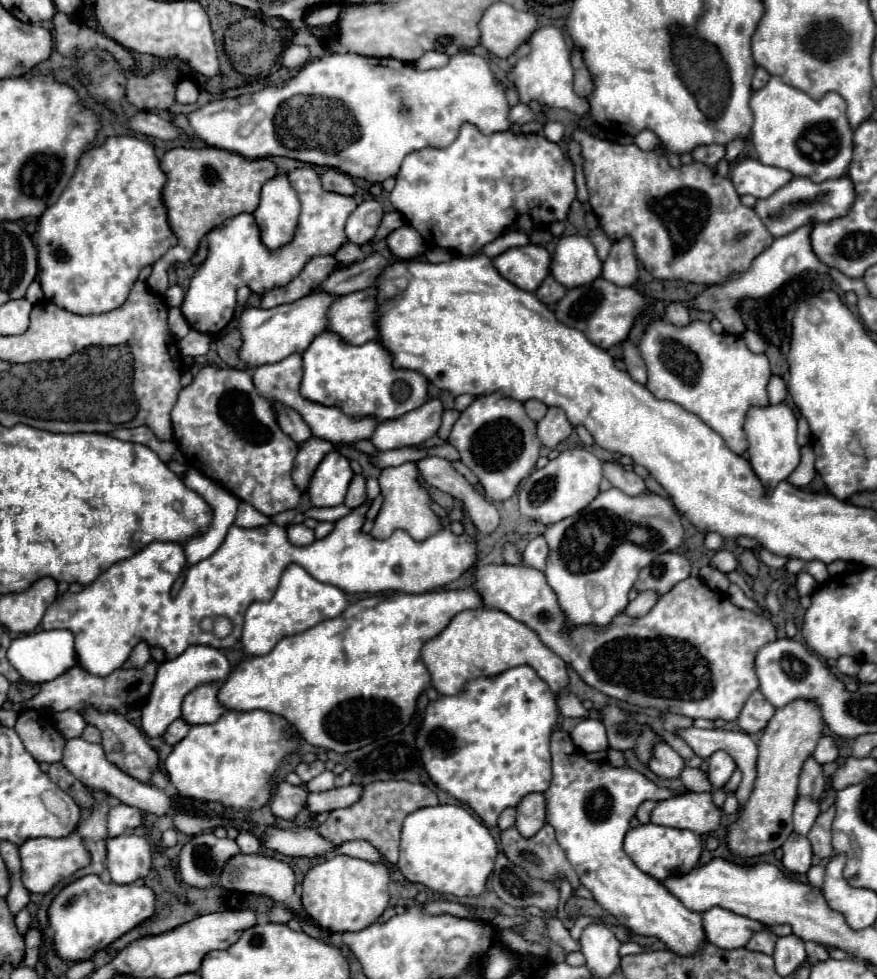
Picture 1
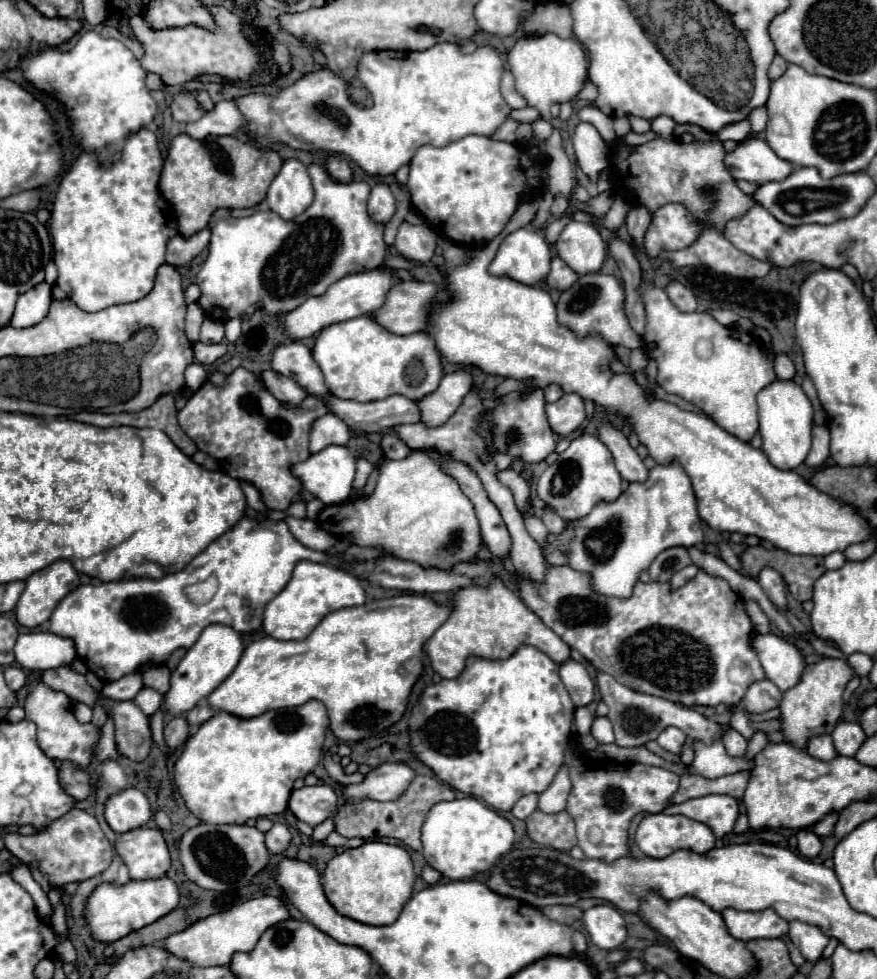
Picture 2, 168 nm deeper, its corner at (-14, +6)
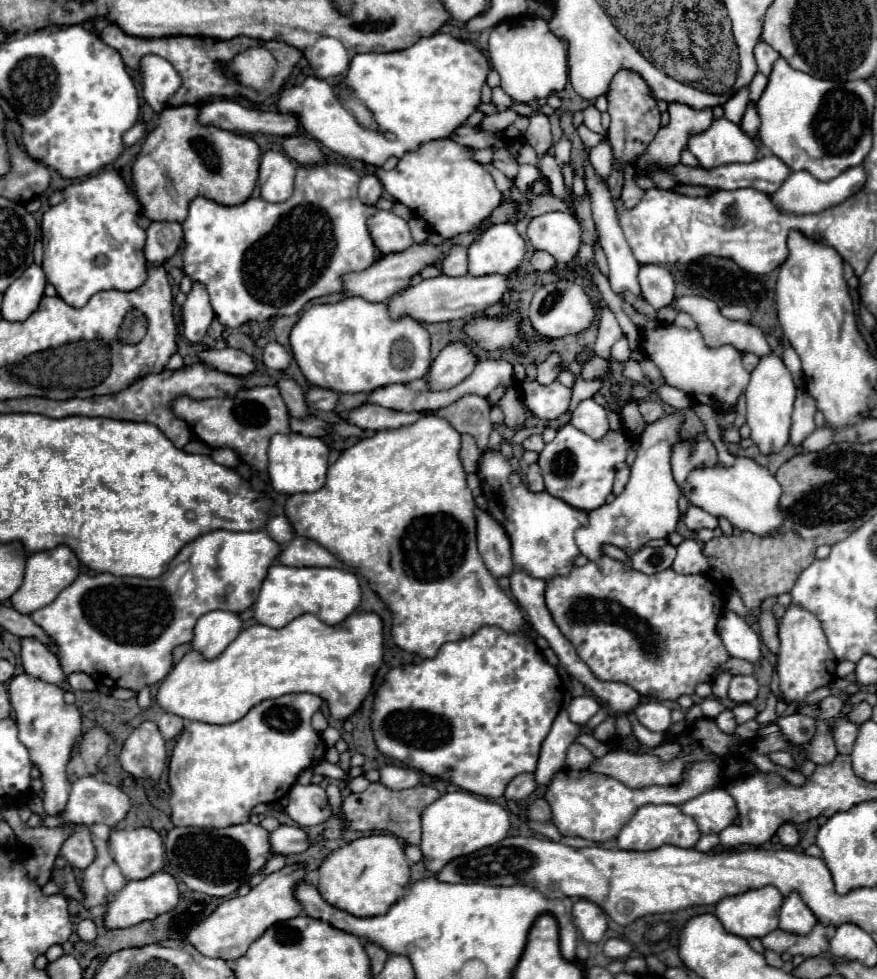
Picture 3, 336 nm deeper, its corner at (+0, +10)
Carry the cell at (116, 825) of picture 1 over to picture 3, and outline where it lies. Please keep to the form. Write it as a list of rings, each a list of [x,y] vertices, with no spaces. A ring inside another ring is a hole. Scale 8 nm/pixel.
[[[82,776],[70,788],[70,800],[68,800],[66,812],[62,812],[58,816],[46,816],[44,814],[42,820],[44,820],[44,826],[48,826],[48,828],[58,826],[58,822],[62,822],[62,820],[74,822],[74,824],[86,824],[86,826],[106,824],[106,826],[114,828],[118,822],[122,822],[126,818],[130,806],[132,806],[130,798],[128,798],[128,794],[120,786],[96,780],[96,776]]]

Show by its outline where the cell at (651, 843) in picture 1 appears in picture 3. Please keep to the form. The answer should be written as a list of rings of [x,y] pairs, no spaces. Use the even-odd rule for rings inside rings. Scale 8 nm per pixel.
[[[662,804],[662,806],[642,806],[638,808],[630,820],[622,826],[618,834],[618,848],[622,850],[654,850],[662,844],[674,844],[680,848],[694,848],[700,838],[700,830],[690,816],[684,816],[678,806]]]

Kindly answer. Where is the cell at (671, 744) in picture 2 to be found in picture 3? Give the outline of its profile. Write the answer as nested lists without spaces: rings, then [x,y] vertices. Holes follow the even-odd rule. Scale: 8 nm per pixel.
[[[646,700],[644,704],[640,704],[640,708],[636,708],[634,714],[638,722],[652,732],[668,732],[668,728],[672,726],[670,710],[656,700]]]

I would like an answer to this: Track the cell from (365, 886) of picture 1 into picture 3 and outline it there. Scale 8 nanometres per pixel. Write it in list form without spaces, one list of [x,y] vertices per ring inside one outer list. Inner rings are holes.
[[[374,834],[344,844],[326,856],[318,874],[318,892],[322,898],[330,906],[360,918],[386,914],[390,906],[404,896],[404,888],[410,882],[410,866],[404,856],[404,844],[392,834]]]

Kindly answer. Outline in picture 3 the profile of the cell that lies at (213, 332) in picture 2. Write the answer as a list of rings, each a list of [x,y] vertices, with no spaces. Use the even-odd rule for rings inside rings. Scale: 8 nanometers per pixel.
[[[192,284],[192,290],[184,302],[182,308],[182,326],[184,326],[184,338],[192,344],[200,342],[206,336],[208,326],[214,320],[212,306],[208,302],[208,294],[200,284]]]

